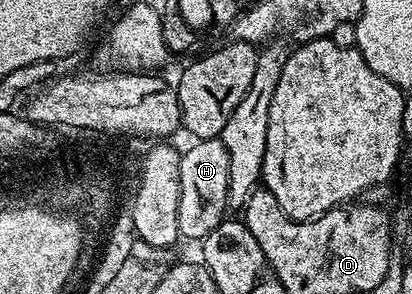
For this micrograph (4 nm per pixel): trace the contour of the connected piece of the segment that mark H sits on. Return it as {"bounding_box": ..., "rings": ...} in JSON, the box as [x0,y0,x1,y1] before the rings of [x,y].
{"bounding_box":[178,137,230,241],"rings":[[[219,137],[198,139],[180,157],[180,192],[178,193],[178,229],[186,240],[203,241],[229,214],[230,153]]]}

